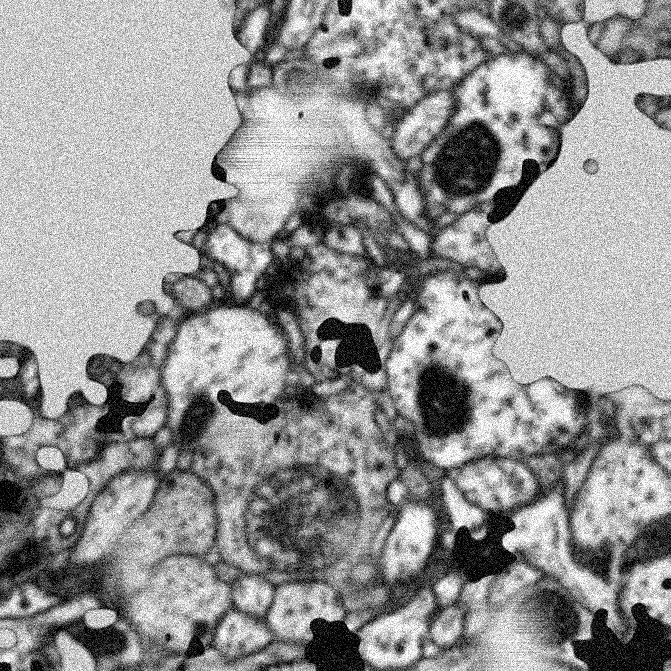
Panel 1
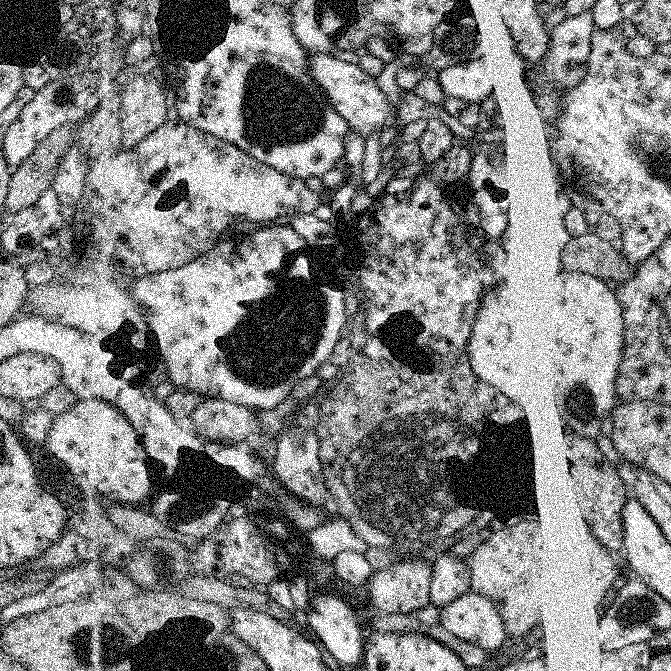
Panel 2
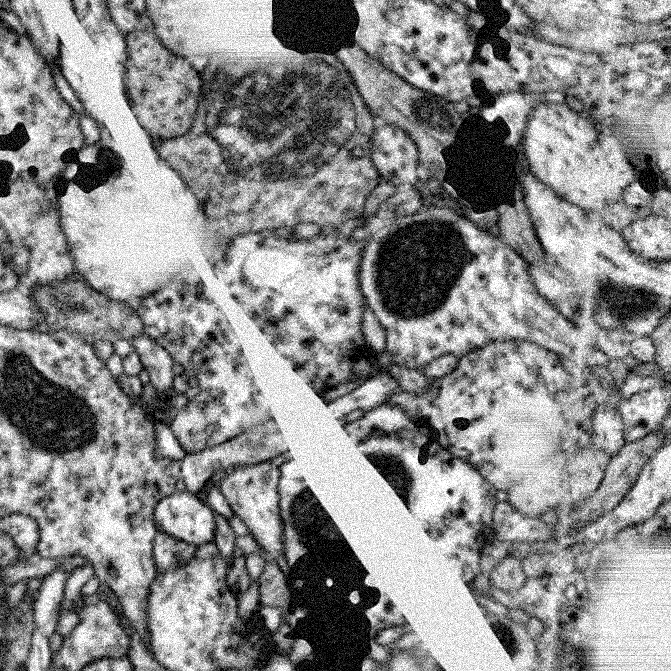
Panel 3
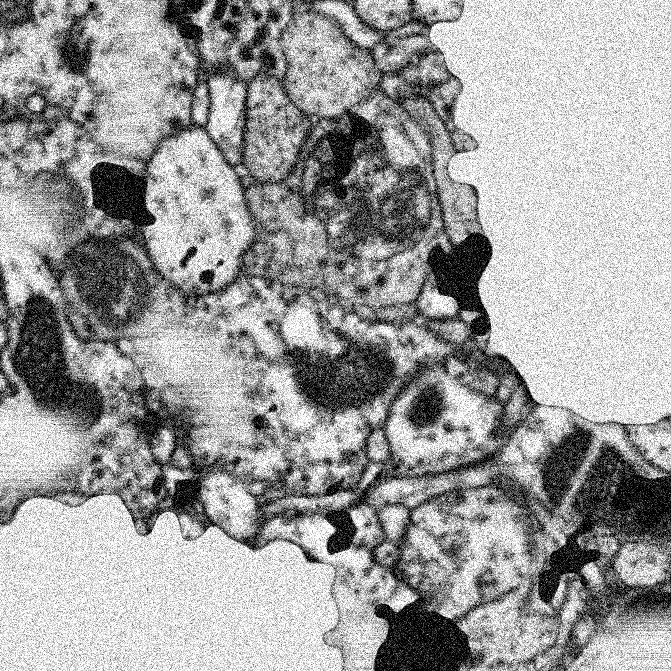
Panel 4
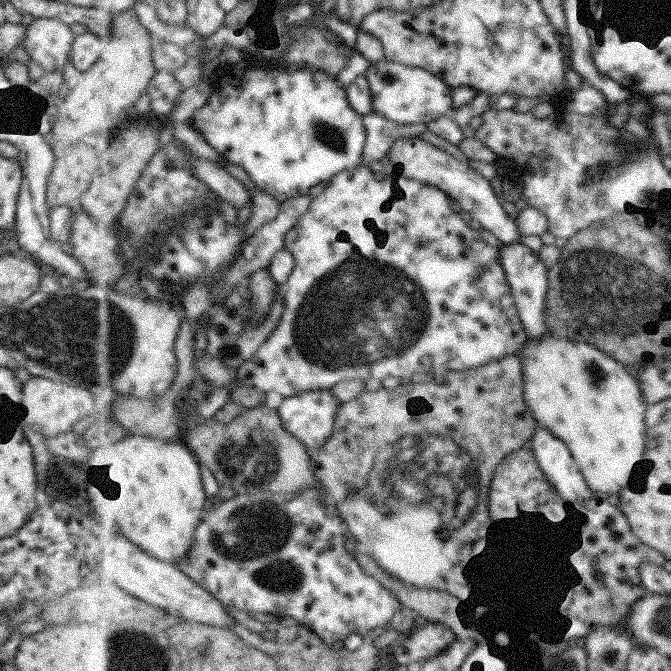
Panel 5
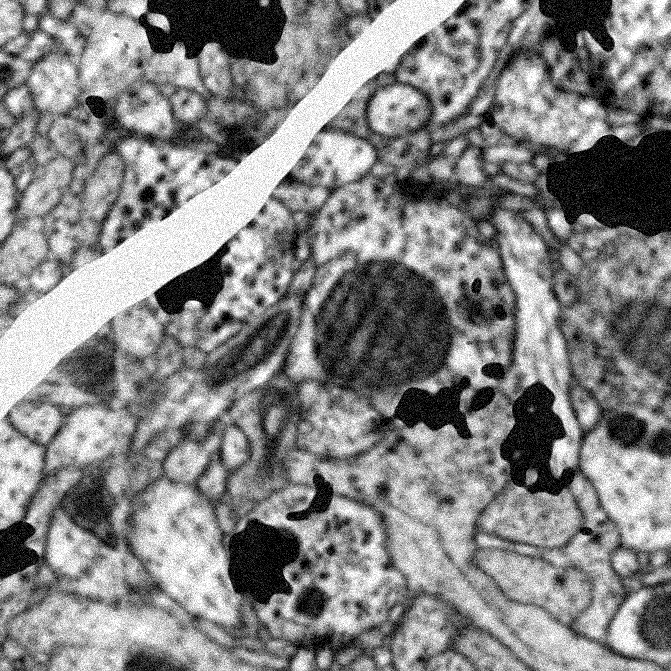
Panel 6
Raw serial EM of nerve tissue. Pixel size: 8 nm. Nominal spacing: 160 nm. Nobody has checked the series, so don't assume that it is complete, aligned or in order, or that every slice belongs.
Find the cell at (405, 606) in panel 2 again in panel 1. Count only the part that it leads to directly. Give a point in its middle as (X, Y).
(308, 612)

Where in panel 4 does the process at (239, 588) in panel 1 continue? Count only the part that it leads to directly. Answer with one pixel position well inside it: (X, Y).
(398, 46)

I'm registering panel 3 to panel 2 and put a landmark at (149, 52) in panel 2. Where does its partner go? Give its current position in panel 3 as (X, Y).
(512, 558)

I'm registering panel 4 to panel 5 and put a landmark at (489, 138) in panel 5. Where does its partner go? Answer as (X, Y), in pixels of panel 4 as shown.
(148, 473)

